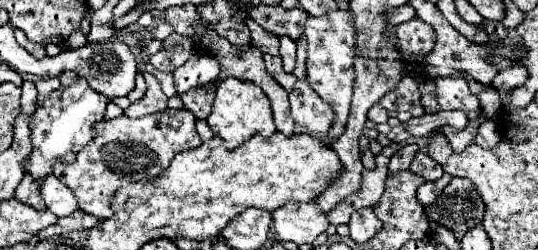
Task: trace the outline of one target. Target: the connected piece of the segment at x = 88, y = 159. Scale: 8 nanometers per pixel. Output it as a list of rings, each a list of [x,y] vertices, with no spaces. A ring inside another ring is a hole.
[[[163,109],[161,113],[141,119],[121,115],[117,119],[99,121],[95,125],[93,141],[89,141],[89,145],[77,153],[73,163],[65,165],[63,161],[57,161],[57,165],[53,165],[53,175],[75,191],[81,211],[99,219],[109,219],[113,217],[111,201],[119,187],[159,175],[169,167],[171,159],[179,151],[199,147],[201,143],[203,141],[195,129],[195,117],[187,109],[179,109],[175,113],[171,109]]]

